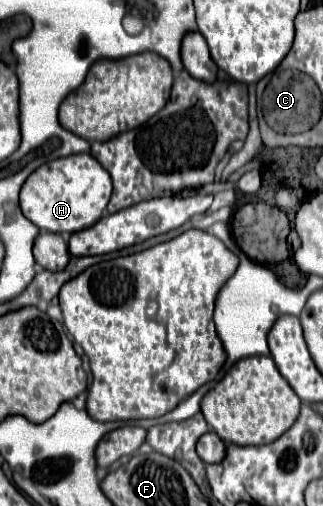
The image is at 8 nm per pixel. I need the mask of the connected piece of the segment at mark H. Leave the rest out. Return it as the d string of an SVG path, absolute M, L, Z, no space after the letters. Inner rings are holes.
M71 154L39 166L25 180L19 206L40 230L49 232L79 232L93 226L101 216L111 196L111 176L91 154Z

